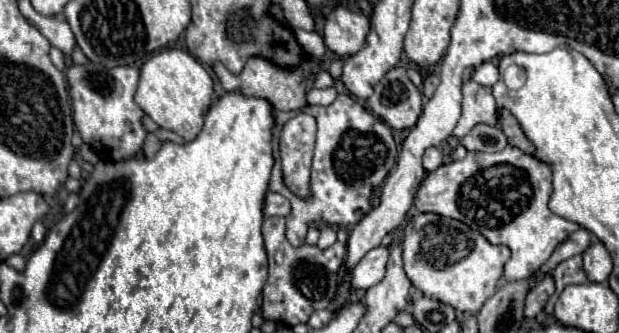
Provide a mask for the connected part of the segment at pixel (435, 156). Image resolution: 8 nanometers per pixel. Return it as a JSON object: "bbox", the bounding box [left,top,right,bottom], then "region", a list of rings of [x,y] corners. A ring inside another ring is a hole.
{"bbox":[423,147,443,173],"region":[[[429,147],[425,151],[425,155],[423,155],[423,167],[425,167],[425,171],[431,173],[433,169],[437,169],[443,163],[441,159],[443,159],[443,153],[437,147]]]}

